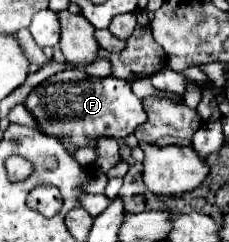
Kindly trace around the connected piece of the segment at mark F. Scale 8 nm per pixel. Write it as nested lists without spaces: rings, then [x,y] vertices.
[[[63,70],[43,84],[39,84],[25,106],[37,118],[41,132],[55,138],[65,138],[73,146],[85,146],[87,138],[125,138],[135,132],[143,120],[147,120],[143,112],[141,100],[131,92],[131,84],[113,76],[93,78],[85,70]]]

